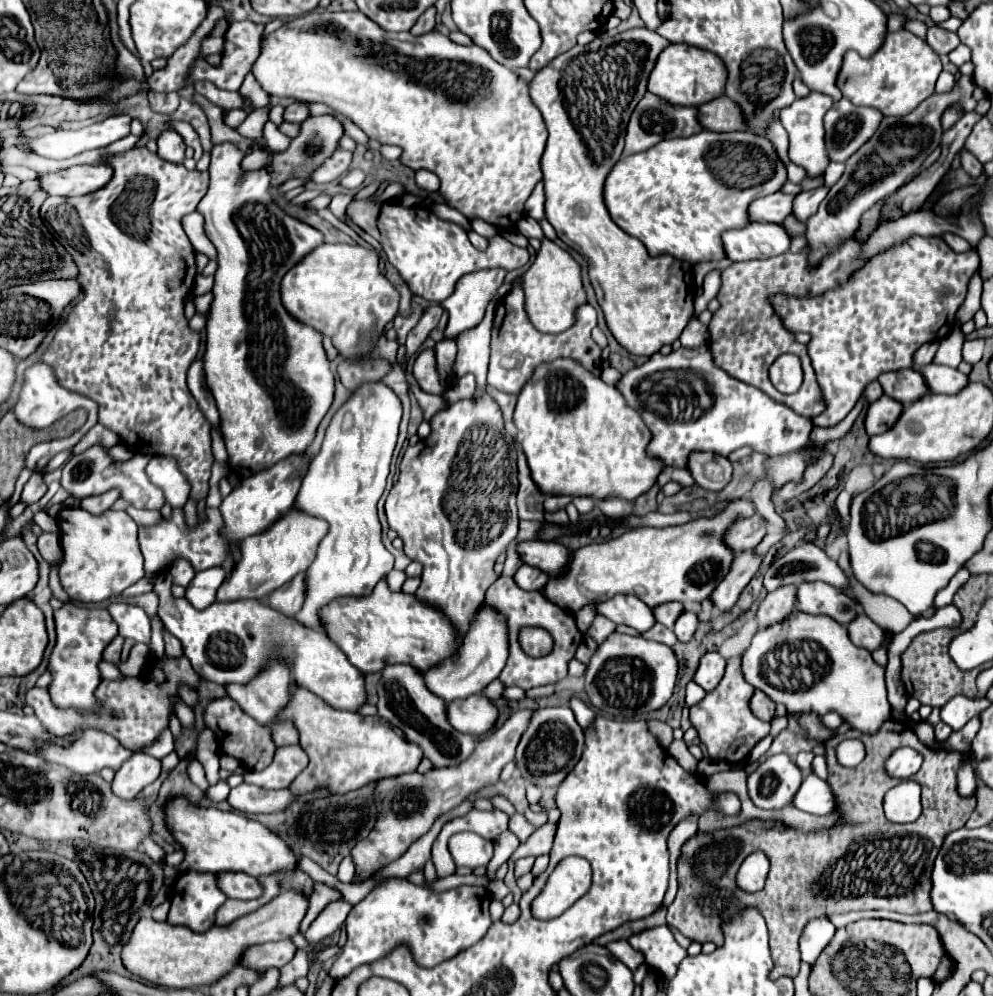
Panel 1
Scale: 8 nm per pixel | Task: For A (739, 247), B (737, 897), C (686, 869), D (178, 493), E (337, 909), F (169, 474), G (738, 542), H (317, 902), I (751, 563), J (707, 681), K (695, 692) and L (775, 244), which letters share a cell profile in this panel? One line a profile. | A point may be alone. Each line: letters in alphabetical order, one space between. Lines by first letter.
A L
B C
D F
E
G
H
I
J
K

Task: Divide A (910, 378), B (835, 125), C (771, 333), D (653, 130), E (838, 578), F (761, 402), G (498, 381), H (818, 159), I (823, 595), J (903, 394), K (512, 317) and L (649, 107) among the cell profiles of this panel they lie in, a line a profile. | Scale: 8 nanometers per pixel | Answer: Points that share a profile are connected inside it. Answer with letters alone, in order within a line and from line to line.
A J
B
C
D L
E
F
G K
H
I

